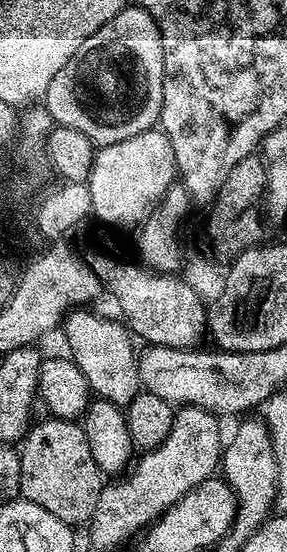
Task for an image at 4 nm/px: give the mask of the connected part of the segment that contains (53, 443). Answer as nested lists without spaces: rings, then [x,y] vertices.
[[[62,417],[46,420],[36,420],[21,442],[19,493],[22,500],[37,503],[37,507],[45,507],[49,515],[57,515],[57,519],[61,519],[66,525],[79,527],[79,524],[91,520],[105,484],[105,475],[97,467],[93,451],[89,451],[87,432],[78,420]]]

